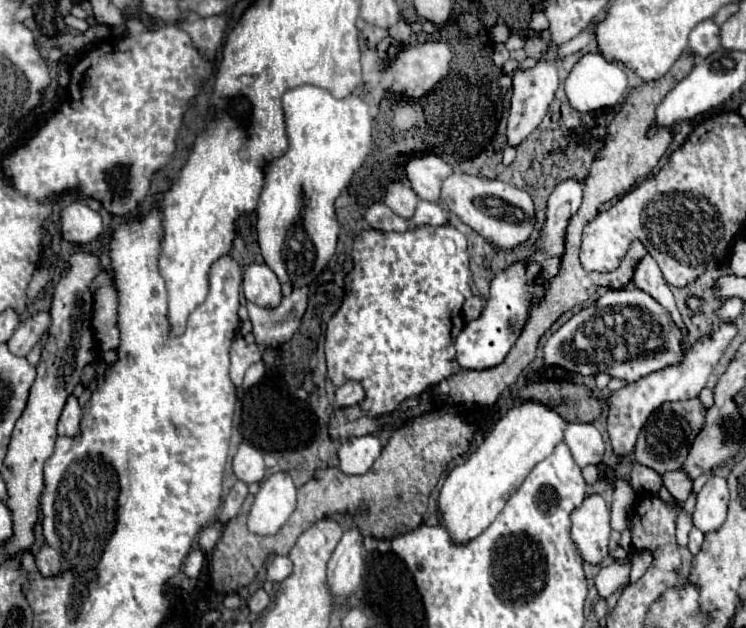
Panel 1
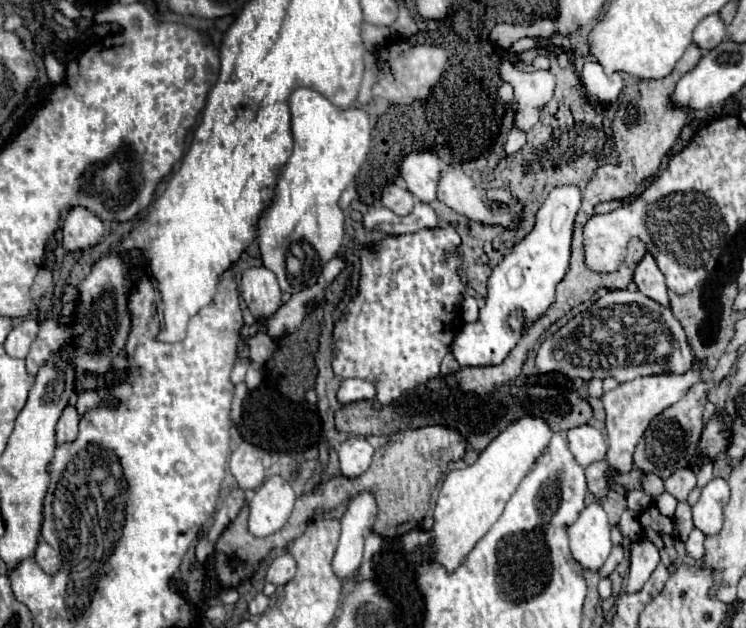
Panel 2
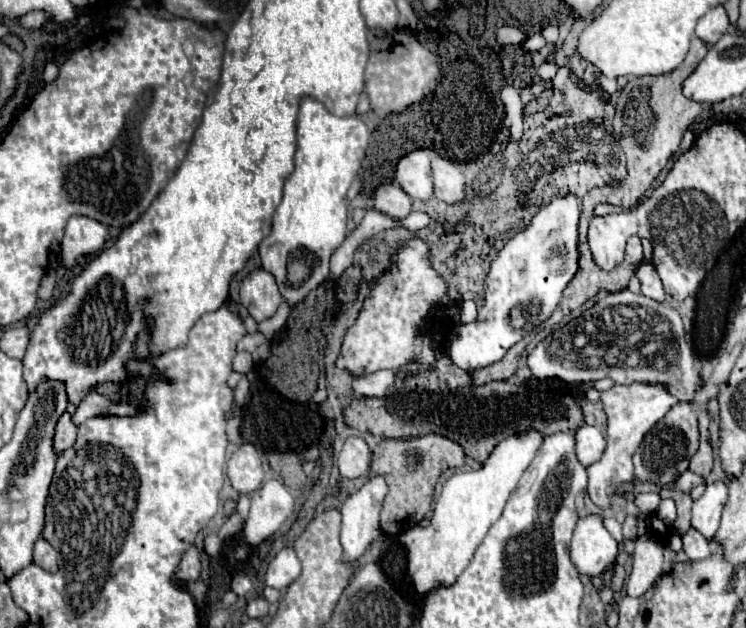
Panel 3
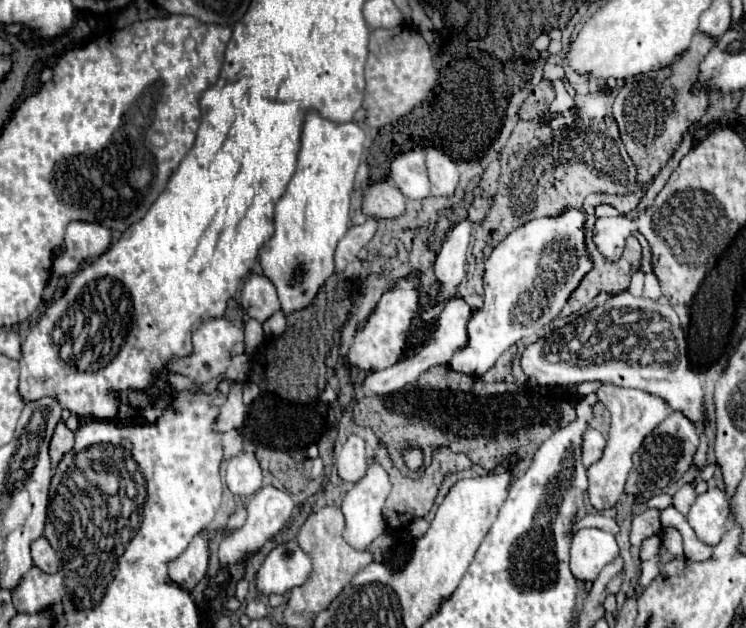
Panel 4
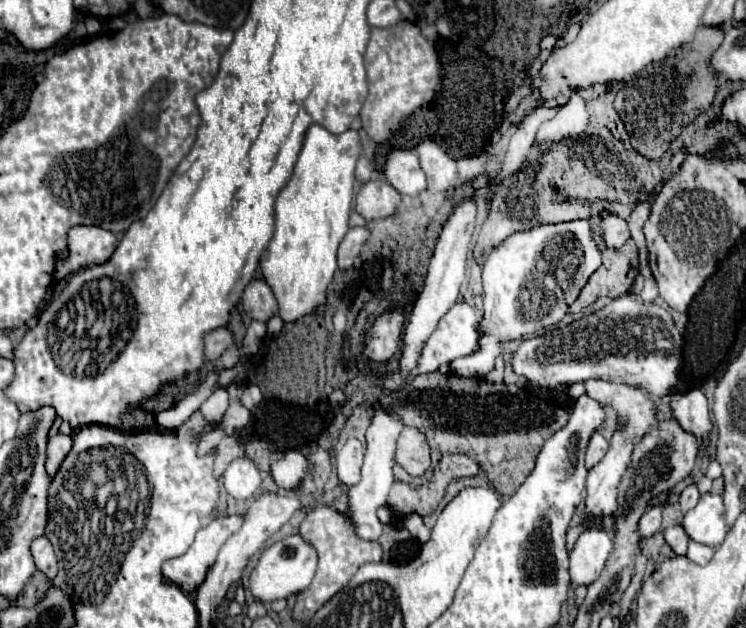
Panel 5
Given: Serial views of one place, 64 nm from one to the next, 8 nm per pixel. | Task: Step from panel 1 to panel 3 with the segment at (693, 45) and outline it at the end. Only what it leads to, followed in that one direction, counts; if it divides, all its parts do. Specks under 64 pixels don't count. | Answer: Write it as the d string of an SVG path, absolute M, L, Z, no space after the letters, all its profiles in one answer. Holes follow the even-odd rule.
M718 4L700 18L696 26L696 36L702 38L706 44L716 44L728 32L728 26L730 22L728 22L726 10L722 4Z

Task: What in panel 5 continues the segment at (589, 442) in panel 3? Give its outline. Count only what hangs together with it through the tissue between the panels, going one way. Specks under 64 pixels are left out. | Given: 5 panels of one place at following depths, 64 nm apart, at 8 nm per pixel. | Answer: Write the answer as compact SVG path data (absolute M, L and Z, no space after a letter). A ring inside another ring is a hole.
M596 432L592 438L590 438L590 444L588 444L588 450L586 450L586 468L594 468L594 464L598 464L602 460L602 456L606 456L608 452L608 442L604 440L604 436L600 432Z

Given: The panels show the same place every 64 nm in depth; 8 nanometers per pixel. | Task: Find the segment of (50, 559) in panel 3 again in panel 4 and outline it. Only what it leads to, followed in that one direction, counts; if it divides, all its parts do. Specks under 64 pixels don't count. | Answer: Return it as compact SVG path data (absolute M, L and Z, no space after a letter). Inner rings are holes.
M46 538L34 540L34 544L32 544L32 558L34 558L34 566L38 566L42 572L56 574L58 558L56 558L56 552L52 550L52 546L50 546L50 542Z

